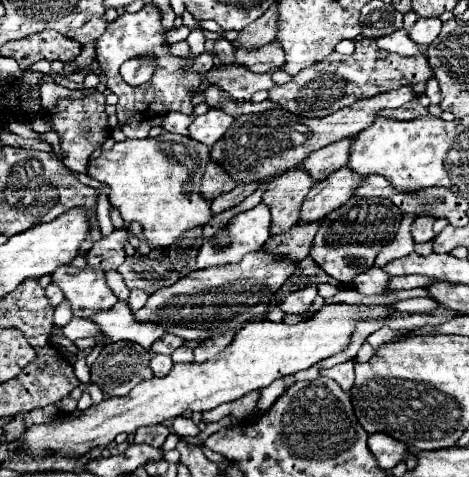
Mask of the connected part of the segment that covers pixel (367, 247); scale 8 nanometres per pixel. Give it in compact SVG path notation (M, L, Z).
M348 200L344 206L336 208L330 216L324 218L312 242L310 256L328 276L346 284L352 280L352 276L372 268L382 246L386 246L396 236L400 220L402 212L390 200Z

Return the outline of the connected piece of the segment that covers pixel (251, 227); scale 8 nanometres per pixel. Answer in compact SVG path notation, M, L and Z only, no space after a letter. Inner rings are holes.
M262 202L256 208L234 216L228 222L228 244L224 244L222 250L216 250L214 238L208 238L200 248L196 266L210 268L210 266L232 264L242 260L244 254L258 252L268 240L268 224L270 224L270 212L268 206L264 206Z

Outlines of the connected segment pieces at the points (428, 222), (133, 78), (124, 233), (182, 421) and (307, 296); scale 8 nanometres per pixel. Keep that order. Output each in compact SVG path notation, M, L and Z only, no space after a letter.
M428 214L428 216L418 216L412 224L412 236L414 236L414 242L430 242L434 238L434 232L432 232L432 224L434 224L436 216Z
M132 58L126 60L120 68L120 76L126 84L130 86L140 86L144 84L152 74L154 74L154 62L156 60L148 60L148 58Z
M114 230L110 236L98 240L86 254L88 266L102 272L118 270L118 266L126 260L122 246L124 242L128 242L128 238L130 238L128 230Z
M178 416L178 418L174 418L174 422L172 422L172 432L174 432L176 436L180 436L180 438L188 438L188 436L196 436L200 430L198 430L198 426L196 426L190 418Z
M306 286L302 290L296 290L292 294L288 294L282 302L280 302L280 310L284 314L302 314L310 308L310 304L314 302L318 290L316 286Z

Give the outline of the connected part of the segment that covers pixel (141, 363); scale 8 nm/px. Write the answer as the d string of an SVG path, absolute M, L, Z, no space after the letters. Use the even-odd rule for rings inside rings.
M114 342L100 350L92 366L92 382L110 396L126 396L136 384L150 380L152 354L136 342Z

